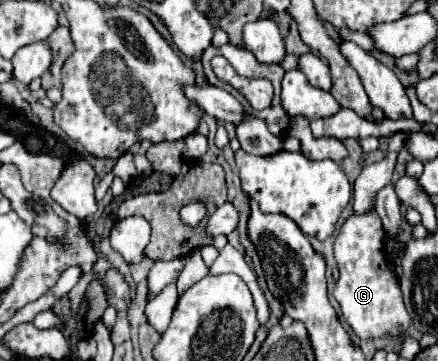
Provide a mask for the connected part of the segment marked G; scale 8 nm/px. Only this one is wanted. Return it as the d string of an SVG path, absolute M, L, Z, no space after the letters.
M375 209L365 213L351 213L335 237L335 261L339 267L339 281L335 285L335 299L341 305L345 321L351 325L357 337L401 337L411 325L411 317L405 309L399 283L395 281L389 259L385 253L385 229Z

